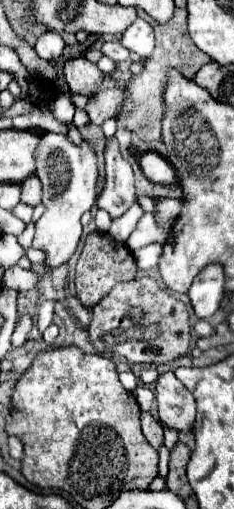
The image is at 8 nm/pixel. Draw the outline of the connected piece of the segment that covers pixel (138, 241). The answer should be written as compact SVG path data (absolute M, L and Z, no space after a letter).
M145 213L145 215L139 219L139 223L137 223L137 227L133 229L133 233L129 235L127 245L129 245L131 251L135 251L135 249L141 249L141 247L145 247L145 245L149 245L149 243L159 243L159 245L163 245L165 241L167 241L167 231L161 231L161 229L157 227L153 213Z

